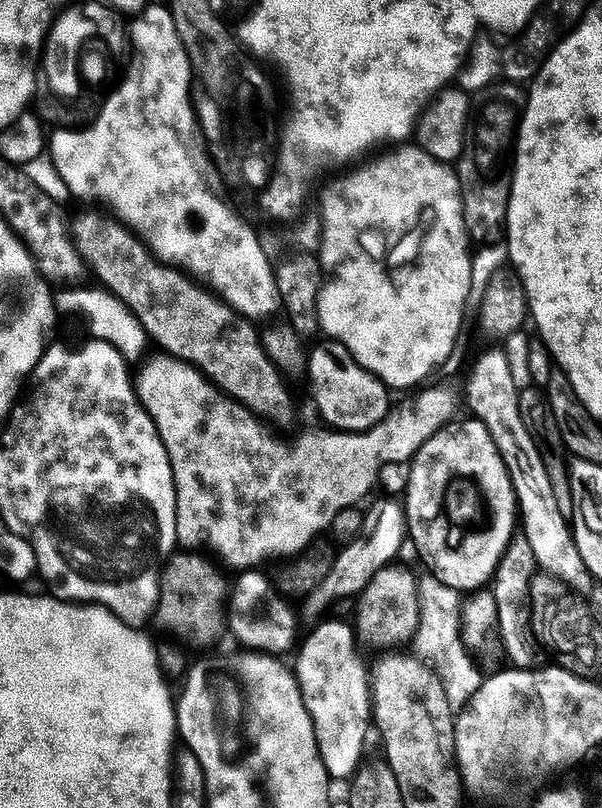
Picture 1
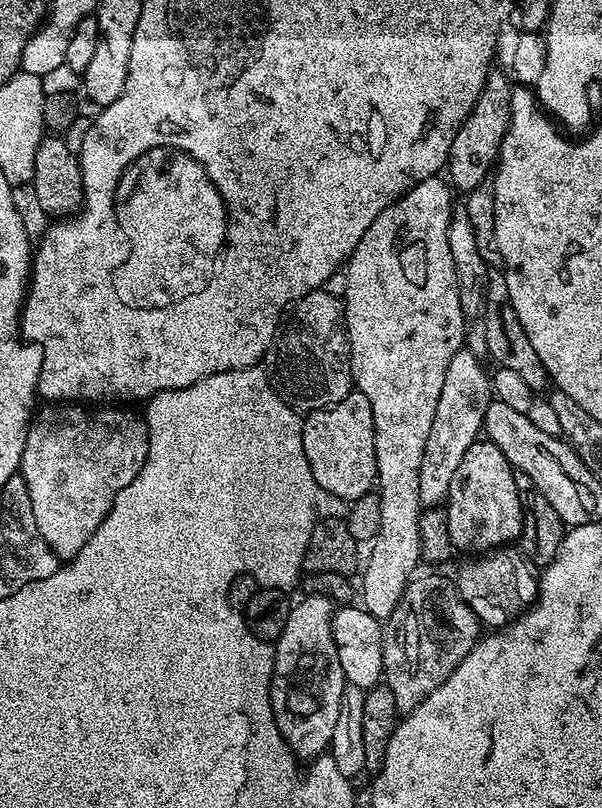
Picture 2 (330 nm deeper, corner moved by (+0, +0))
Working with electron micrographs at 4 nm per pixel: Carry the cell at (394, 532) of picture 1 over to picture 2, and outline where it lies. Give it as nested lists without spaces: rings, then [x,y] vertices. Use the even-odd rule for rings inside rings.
[[[462,350],[450,358],[450,366],[446,366],[446,379],[442,381],[442,394],[438,394],[438,410],[434,410],[434,426],[430,426],[428,441],[422,454],[422,462],[418,470],[418,486],[420,502],[424,506],[440,506],[445,503],[450,490],[450,478],[454,478],[454,470],[458,470],[458,462],[462,462],[462,454],[476,443],[482,432],[484,415],[488,405],[492,403],[492,377],[489,369],[484,369],[485,361],[473,352]]]

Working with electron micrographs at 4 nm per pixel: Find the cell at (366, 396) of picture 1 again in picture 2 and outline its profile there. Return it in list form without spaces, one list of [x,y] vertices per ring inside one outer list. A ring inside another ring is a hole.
[[[353,390],[337,404],[307,413],[302,420],[302,450],[306,450],[306,462],[310,462],[321,493],[329,492],[343,502],[351,502],[373,491],[377,483],[374,414],[368,399]]]

